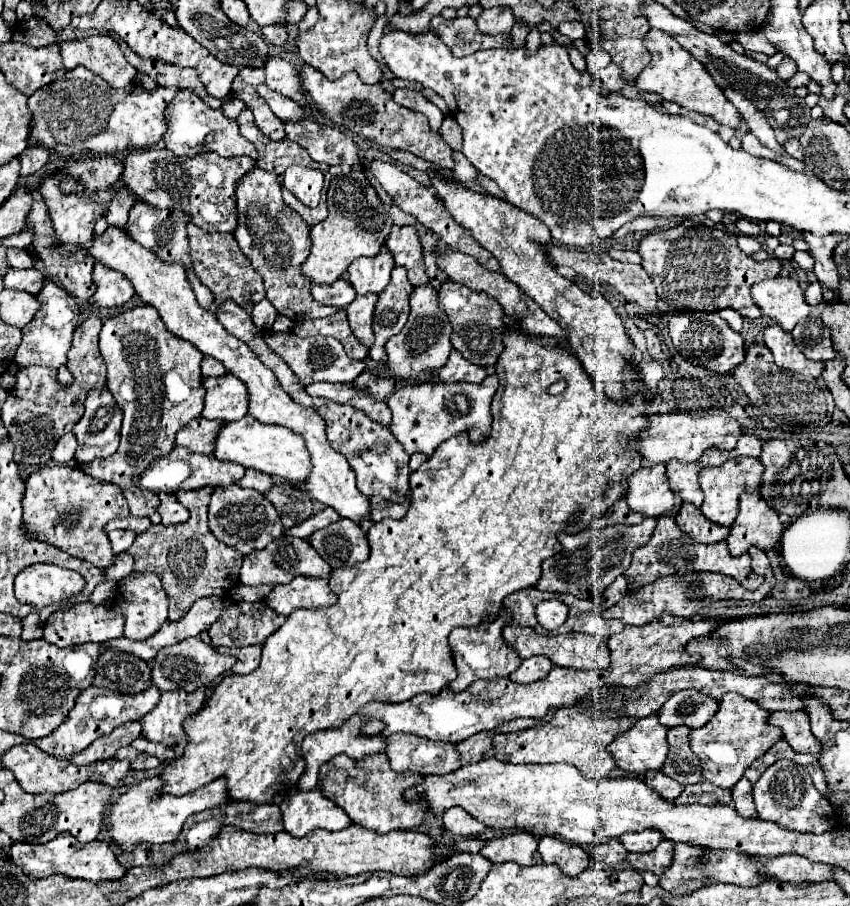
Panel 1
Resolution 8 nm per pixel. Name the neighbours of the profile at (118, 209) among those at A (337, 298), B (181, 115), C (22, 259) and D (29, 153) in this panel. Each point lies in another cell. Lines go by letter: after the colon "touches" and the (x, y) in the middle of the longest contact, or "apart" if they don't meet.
A: apart
B: apart
C: apart
D: apart

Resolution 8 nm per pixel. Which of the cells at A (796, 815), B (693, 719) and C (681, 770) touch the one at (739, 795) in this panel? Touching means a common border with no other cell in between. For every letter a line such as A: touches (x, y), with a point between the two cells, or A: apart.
A: touches (753, 801)
B: apart
C: apart

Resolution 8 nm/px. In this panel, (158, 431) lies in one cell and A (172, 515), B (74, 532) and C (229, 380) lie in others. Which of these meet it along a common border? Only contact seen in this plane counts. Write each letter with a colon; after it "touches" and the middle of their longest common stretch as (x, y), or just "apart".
A: touches (157, 502)
B: touches (110, 483)
C: touches (203, 396)

